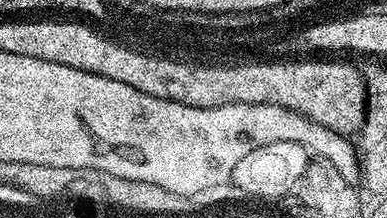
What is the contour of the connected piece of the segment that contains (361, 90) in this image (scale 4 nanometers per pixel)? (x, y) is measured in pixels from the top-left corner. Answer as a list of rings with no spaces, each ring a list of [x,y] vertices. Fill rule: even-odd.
[[[90,34],[90,38],[86,38],[86,66],[80,67],[80,72],[120,80],[120,84],[148,92],[148,96],[196,108],[207,108],[217,102],[278,102],[305,110],[312,120],[347,136],[361,130],[366,119],[366,87],[361,85],[354,71],[342,66],[246,66],[240,70],[190,70],[190,66],[174,66],[174,62],[154,62],[154,58],[142,58],[142,54],[126,54],[126,50],[118,50],[118,46]]]

